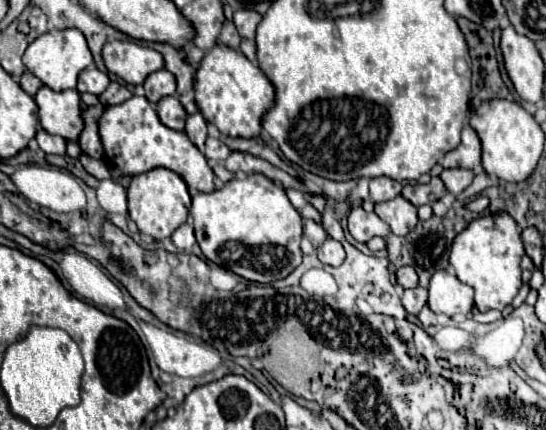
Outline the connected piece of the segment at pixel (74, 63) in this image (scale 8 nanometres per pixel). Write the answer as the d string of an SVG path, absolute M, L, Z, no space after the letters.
M64 29L64 31L52 31L52 33L40 35L36 41L32 41L28 45L22 61L32 75L36 75L46 87L50 87L54 91L76 89L80 71L84 71L86 67L90 67L94 63L86 37L78 29Z

